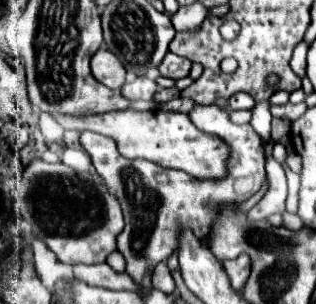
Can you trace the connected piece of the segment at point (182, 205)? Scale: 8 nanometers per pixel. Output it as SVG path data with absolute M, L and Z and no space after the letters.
M196 105L190 119L200 131L220 137L230 147L226 179L190 179L184 171L164 169L150 161L132 161L122 157L110 137L92 131L84 131L80 135L80 143L92 157L98 175L122 203L126 225L118 235L118 251L126 259L126 273L142 287L152 287L152 269L178 249L178 235L182 235L182 227L190 227L196 239L204 239L210 231L210 223L214 223L214 207L222 207L222 203L234 205L246 201L262 187L266 179L262 139L250 125L234 125L228 119L228 111L216 105Z

